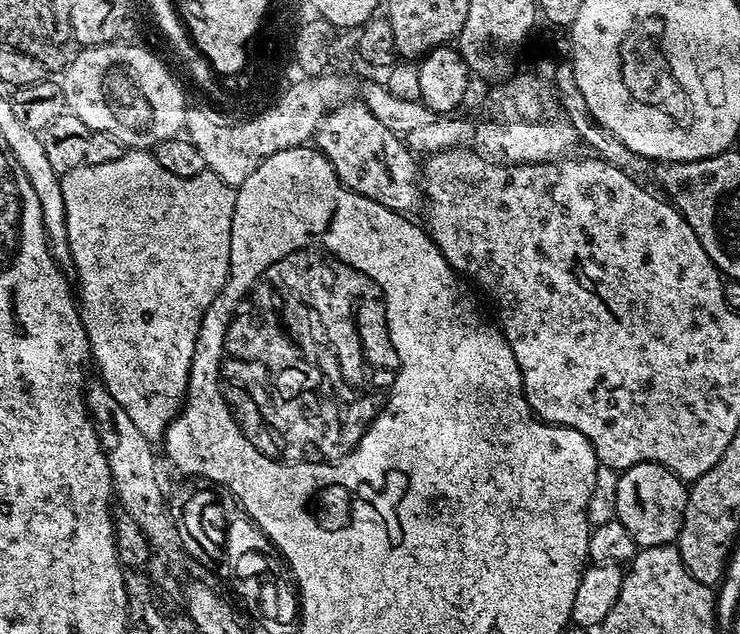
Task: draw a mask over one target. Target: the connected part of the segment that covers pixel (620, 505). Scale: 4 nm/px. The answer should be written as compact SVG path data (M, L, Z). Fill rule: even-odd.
M635 464L620 472L616 519L630 530L637 549L653 548L680 539L689 485L661 464Z

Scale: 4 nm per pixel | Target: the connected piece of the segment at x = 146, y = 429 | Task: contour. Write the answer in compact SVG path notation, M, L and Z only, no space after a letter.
M128 150L122 158L114 162L102 162L102 166L84 164L79 168L63 173L60 185L62 186L62 202L66 204L66 234L70 242L70 254L74 258L75 283L78 285L78 307L84 329L88 335L88 346L94 368L100 371L99 379L114 394L114 402L130 414L134 426L142 430L147 437L160 438L165 428L182 407L182 401L188 395L188 379L190 366L194 358L194 346L198 342L198 330L202 326L202 318L206 310L214 302L214 298L222 290L230 270L230 230L234 222L234 202L236 188L222 182L214 173L205 171L194 178L178 178L178 174L170 174L170 170L162 170L158 166L155 155L148 150Z

